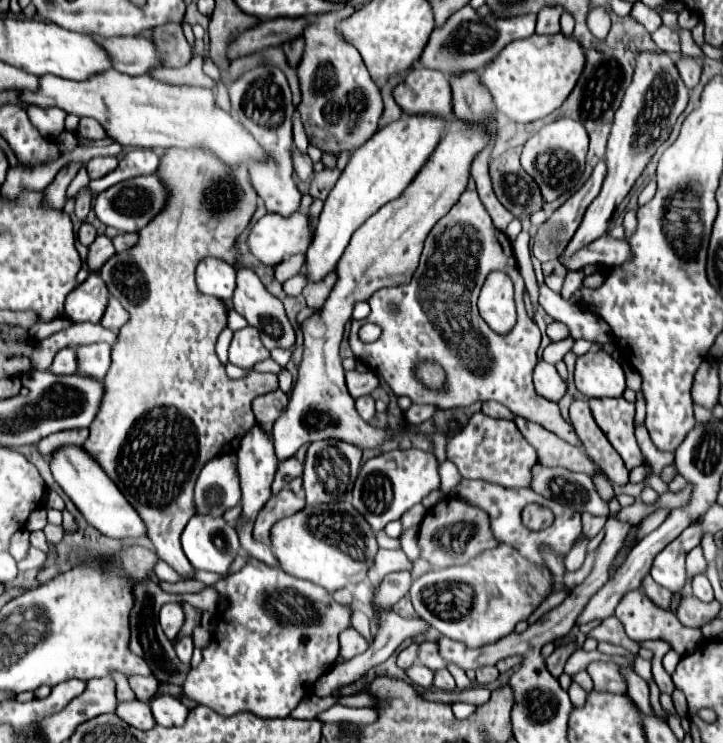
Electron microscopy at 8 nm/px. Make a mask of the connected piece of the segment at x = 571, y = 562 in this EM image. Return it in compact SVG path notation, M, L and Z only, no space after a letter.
M585 537L585 541L583 541L581 545L577 545L577 547L573 547L573 549L569 551L569 555L565 557L565 567L567 567L567 571L577 571L577 569L583 565L587 543L589 543L589 537Z

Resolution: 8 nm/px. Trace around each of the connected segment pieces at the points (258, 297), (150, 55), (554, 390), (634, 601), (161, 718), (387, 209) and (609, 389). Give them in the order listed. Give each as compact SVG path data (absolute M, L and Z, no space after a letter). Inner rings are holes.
M237 269L237 289L233 295L233 309L239 315L243 315L251 327L261 331L261 341L263 341L265 349L269 349L269 351L275 347L291 349L295 345L295 331L293 331L291 321L285 315L283 303L263 287L259 277L251 269Z
M91 37L93 41L99 41L99 45L107 49L107 53L111 53L115 71L127 75L143 75L147 73L147 69L161 65L159 53L147 37Z
M545 361L537 363L537 367L533 371L533 383L535 383L535 391L541 397L555 401L555 403L565 395L565 389L567 389L563 379L559 377L557 369Z
M629 591L623 595L623 599L619 601L617 609L615 609L615 617L623 623L625 627L625 633L633 639L633 641L647 641L647 639L663 639L671 645L673 651L677 651L681 657L695 651L703 641L703 633L701 629L691 629L691 627L685 627L671 611L667 609L661 609L657 607L643 591Z
M157 695L151 701L151 711L153 711L153 717L155 717L157 725L175 727L175 725L183 725L185 723L189 707L183 705L183 701L177 699L177 697Z
M459 119L449 123L443 139L439 141L439 149L431 153L431 161L427 161L427 165L419 171L419 177L411 181L407 193L403 193L399 201L389 201L383 209L371 215L357 233L353 233L351 243L335 267L337 283L323 309L315 311L301 323L305 347L299 375L287 409L273 425L273 445L279 461L293 457L301 445L319 439L343 439L363 449L375 449L385 441L387 431L371 427L359 417L355 401L345 387L345 371L339 355L345 323L351 319L355 303L369 301L369 297L383 287L407 285L407 281L411 281L419 265L425 237L467 189L471 161L475 159L475 153L487 147L487 141L491 141L491 137L487 137L483 129L471 129L471 125L463 125Z
M591 349L577 359L575 385L589 399L621 397L625 391L625 373L609 353Z

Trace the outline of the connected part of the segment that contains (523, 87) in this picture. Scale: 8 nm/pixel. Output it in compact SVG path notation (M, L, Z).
M535 33L529 39L519 39L519 41L513 41L511 45L507 45L501 51L501 55L483 69L481 83L491 91L497 113L505 115L507 119L519 121L519 123L531 123L531 121L547 117L559 105L563 105L563 101L573 91L579 75L583 73L583 65L585 65L585 53L583 53L583 47L579 41L575 41L573 37L567 37L563 33L555 33L555 35L537 35Z

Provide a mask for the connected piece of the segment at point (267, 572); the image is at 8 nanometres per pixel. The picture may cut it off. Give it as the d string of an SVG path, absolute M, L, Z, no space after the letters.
M249 557L241 571L219 579L213 589L225 599L227 607L213 629L215 637L211 631L211 643L203 649L203 661L187 675L187 697L221 715L235 715L241 711L251 711L267 719L291 715L299 701L311 695L313 683L335 665L337 635L351 627L351 605L341 605L319 585L287 575L281 567L259 563L255 557Z

